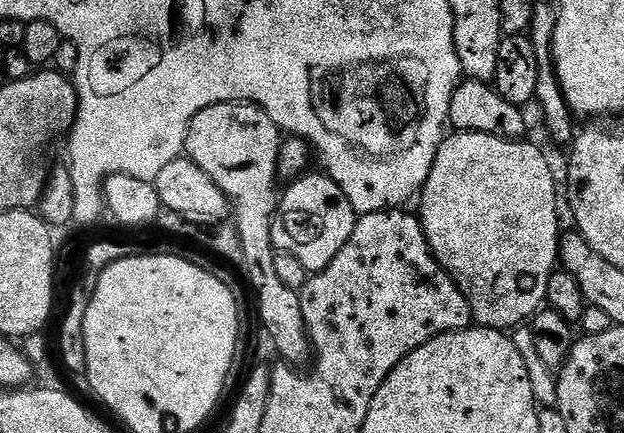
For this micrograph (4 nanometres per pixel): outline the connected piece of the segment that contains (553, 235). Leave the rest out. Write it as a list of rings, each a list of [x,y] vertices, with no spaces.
[[[452,131],[444,139],[442,146],[437,150],[437,158],[429,170],[429,178],[423,183],[423,190],[418,197],[417,215],[423,221],[425,238],[435,260],[455,280],[455,285],[465,294],[465,298],[471,307],[471,315],[476,325],[484,328],[498,328],[500,330],[514,330],[526,325],[534,317],[535,313],[544,307],[549,290],[549,278],[559,264],[559,200],[561,204],[561,192],[555,189],[555,172],[547,161],[547,156],[535,144],[523,144],[522,139],[502,140],[500,136],[490,136],[480,132],[456,132]]]

